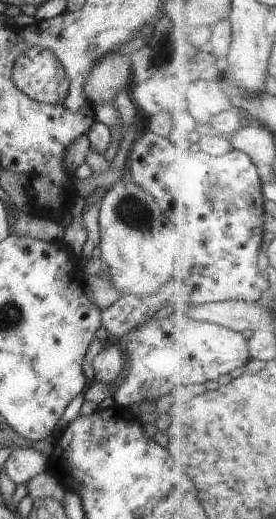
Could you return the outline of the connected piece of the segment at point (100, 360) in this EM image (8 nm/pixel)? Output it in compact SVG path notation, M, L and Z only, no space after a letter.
M115 340L104 345L99 354L92 359L95 382L111 384L119 381L119 373L125 365L125 355Z

